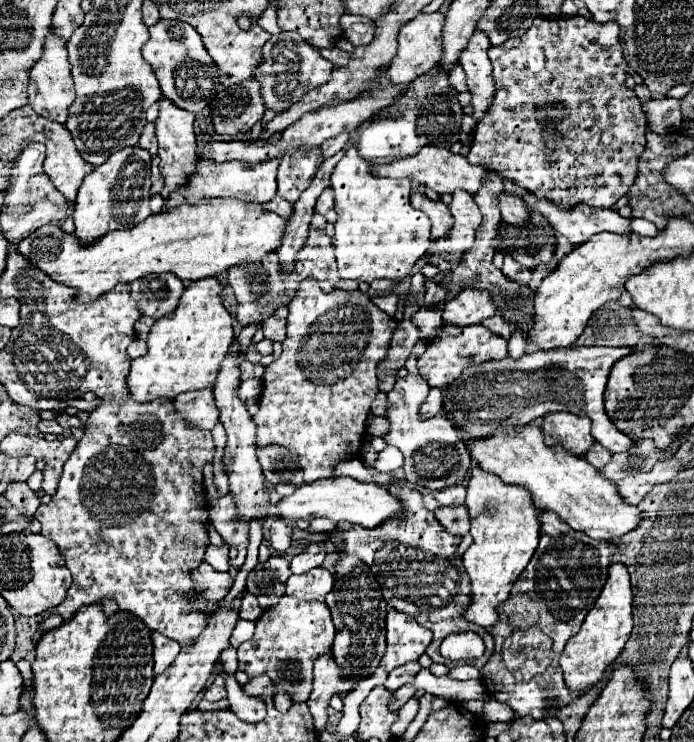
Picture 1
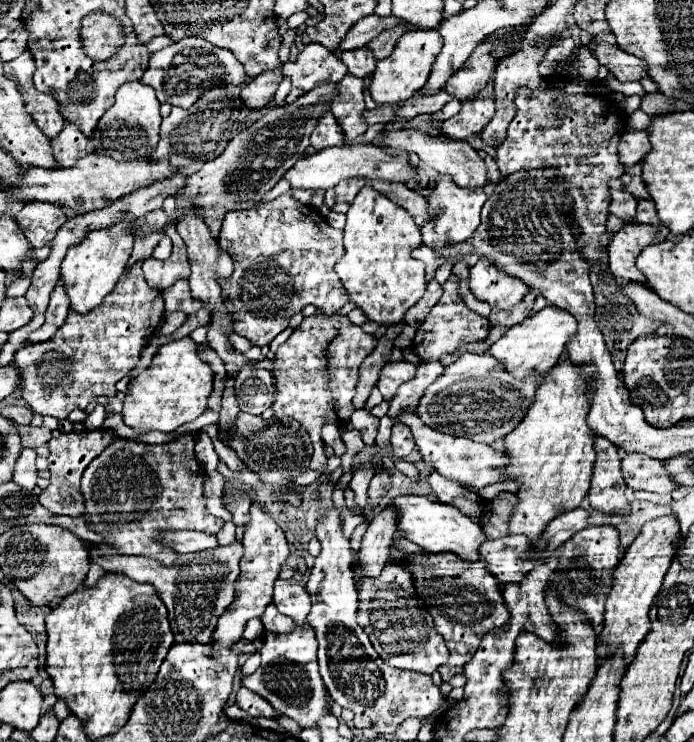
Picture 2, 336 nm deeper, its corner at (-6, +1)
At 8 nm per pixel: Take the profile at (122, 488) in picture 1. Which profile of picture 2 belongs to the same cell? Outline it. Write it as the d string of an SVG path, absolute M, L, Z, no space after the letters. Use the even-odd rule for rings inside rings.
M186 433L178 439L166 443L166 445L148 445L138 443L132 439L114 439L112 445L108 445L92 463L86 467L82 475L82 495L84 495L84 519L88 521L88 527L102 535L104 543L112 549L116 549L120 555L142 555L148 559L154 559L166 567L172 567L178 553L164 547L160 543L160 533L164 531L178 531L178 529L196 529L204 533L218 533L224 525L220 517L214 517L206 511L206 499L204 499L204 469L200 467L196 453L194 453L194 435Z

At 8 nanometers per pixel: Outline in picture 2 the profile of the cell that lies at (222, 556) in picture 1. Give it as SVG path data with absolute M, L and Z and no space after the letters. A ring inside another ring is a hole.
M168 531L168 535L164 535L164 545L176 549L178 553L196 553L216 547L218 539L216 535L200 531Z

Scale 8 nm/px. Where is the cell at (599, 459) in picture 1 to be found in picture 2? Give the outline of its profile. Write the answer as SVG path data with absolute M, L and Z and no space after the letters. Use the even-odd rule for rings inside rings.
M626 453L622 457L622 475L630 489L644 489L652 493L670 493L676 489L662 463L648 455Z

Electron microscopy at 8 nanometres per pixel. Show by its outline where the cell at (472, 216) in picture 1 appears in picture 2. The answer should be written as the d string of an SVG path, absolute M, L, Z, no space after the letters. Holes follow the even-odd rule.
M440 175L436 179L434 193L428 197L428 203L430 203L428 211L432 211L432 223L426 223L422 227L422 239L430 249L436 251L440 247L462 243L468 237L472 237L472 233L480 225L480 209L486 203L486 193L462 189L456 183L452 183L452 179L448 179L448 175Z

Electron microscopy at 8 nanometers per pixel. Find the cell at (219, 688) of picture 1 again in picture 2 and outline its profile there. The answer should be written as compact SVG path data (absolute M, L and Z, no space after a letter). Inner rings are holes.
M240 687L238 695L236 695L236 705L252 717L276 717L278 715L274 711L274 707L266 703L266 699L256 695L254 691L248 691L246 687Z

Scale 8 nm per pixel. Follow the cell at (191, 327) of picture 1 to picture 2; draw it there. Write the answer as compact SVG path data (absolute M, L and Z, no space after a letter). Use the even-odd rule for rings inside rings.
M176 339L158 349L152 365L128 383L122 417L124 423L140 433L164 431L172 433L180 425L196 419L206 411L206 401L212 393L214 373L206 361L200 359L198 345L190 339Z

